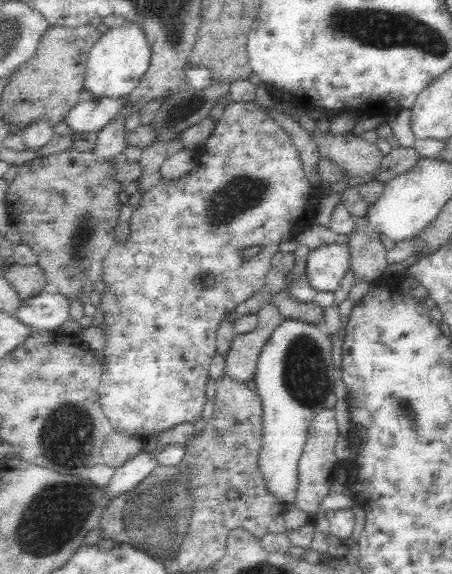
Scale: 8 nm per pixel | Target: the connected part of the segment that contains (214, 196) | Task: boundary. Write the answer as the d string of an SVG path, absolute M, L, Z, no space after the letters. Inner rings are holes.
M230 101L225 106L225 113L218 121L217 129L209 139L196 149L196 159L193 168L178 179L160 179L148 190L141 193L140 205L132 211L129 227L130 233L123 240L116 240L110 247L108 255L102 261L101 280L104 291L100 293L98 309L104 313L104 322L101 325L104 335L104 369L102 369L102 383L98 387L98 401L102 405L104 415L110 419L116 432L138 436L143 441L152 435L160 435L168 429L175 428L183 423L196 423L202 417L206 405L206 383L210 375L210 363L216 355L216 337L218 329L226 317L236 311L240 303L244 303L251 295L259 292L264 287L268 272L273 268L274 255L284 241L294 239L295 235L309 224L314 223L314 206L317 201L317 187L310 185L306 173L302 168L297 147L292 143L290 136L276 123L270 113L264 108L254 104L253 101ZM252 245L261 246L261 251L256 255L244 257L242 253Z

